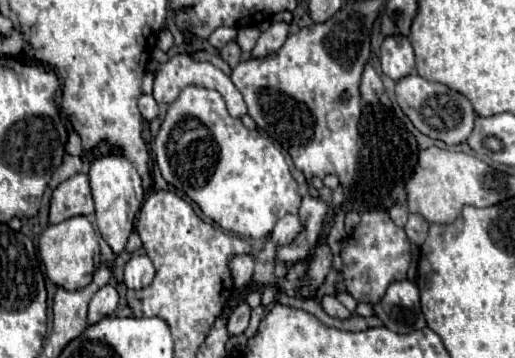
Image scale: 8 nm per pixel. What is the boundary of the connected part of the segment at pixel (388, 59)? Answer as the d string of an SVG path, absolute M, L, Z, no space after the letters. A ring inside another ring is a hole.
M404 36L386 38L382 42L380 64L382 64L382 72L396 82L402 80L406 74L412 74L416 70L416 60L410 40Z

